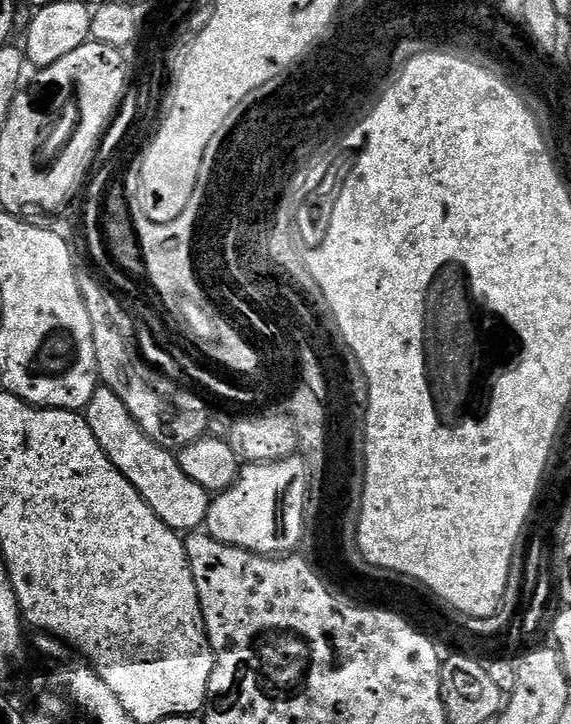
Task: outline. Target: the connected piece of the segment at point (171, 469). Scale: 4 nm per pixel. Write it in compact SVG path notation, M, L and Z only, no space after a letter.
M103 386L97 388L94 398L90 398L88 403L86 419L110 462L135 486L150 510L154 510L154 514L158 514L166 526L178 534L188 534L207 521L210 493L198 486L194 478L186 478L179 459L167 447L155 444L137 426L130 410L122 406L122 398L118 398L114 390Z

